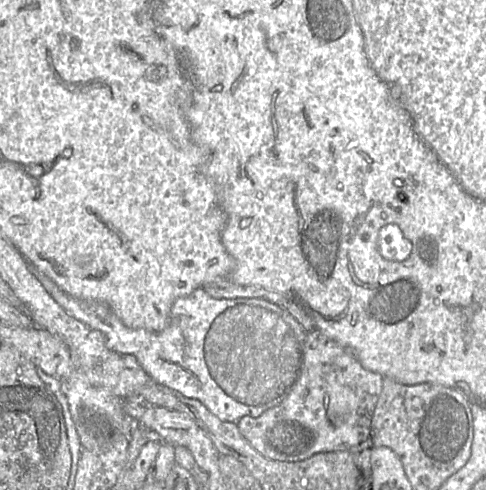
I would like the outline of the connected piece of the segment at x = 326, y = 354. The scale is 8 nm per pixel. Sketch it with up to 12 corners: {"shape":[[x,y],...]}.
{"shape":[[318,329],[288,396],[236,424],[264,457],[371,437],[384,377]]}

